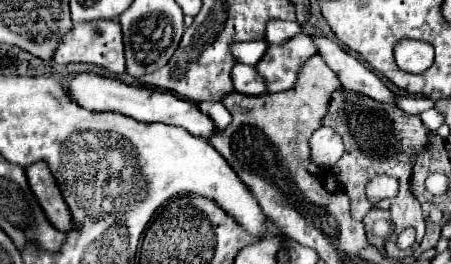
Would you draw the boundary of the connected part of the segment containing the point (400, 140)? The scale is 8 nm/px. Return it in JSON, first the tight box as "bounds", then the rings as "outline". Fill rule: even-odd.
{"bounds":[322,89,426,243],"outline":[[[338,89],[330,97],[328,113],[322,117],[324,127],[332,127],[346,145],[346,153],[340,157],[338,163],[332,165],[332,173],[342,187],[342,191],[350,197],[350,213],[352,219],[362,219],[370,209],[370,199],[366,197],[366,185],[378,175],[396,177],[400,183],[400,191],[390,201],[376,203],[382,209],[390,209],[394,233],[400,233],[404,227],[416,229],[416,243],[424,235],[424,225],[420,225],[420,205],[410,193],[410,175],[412,175],[412,161],[414,153],[426,145],[426,127],[418,115],[406,115],[392,103],[380,103],[366,95]]]}

